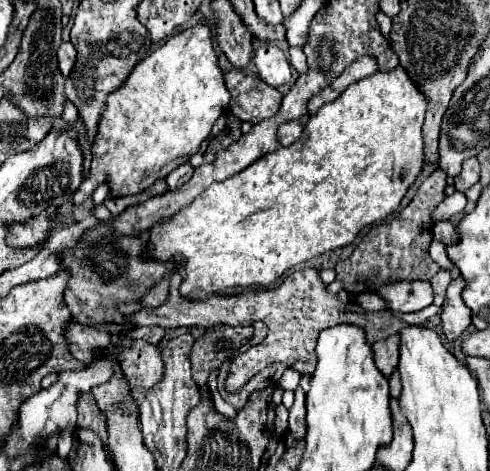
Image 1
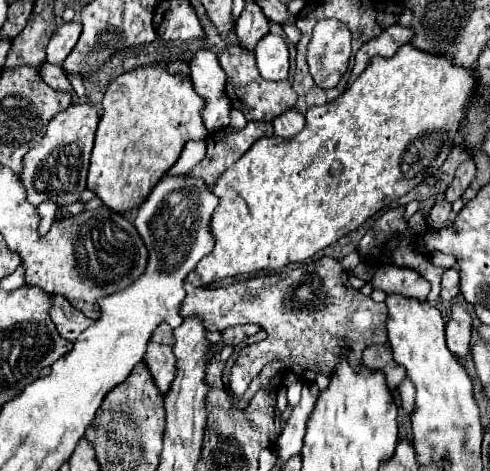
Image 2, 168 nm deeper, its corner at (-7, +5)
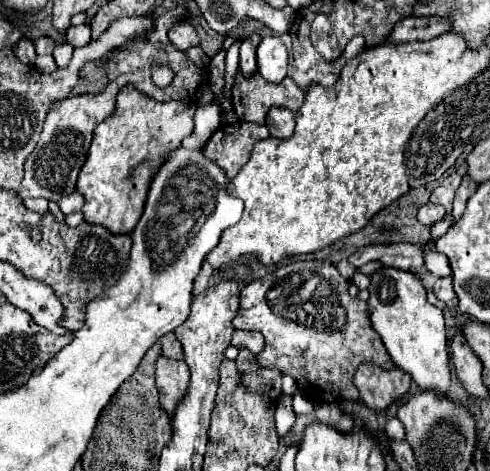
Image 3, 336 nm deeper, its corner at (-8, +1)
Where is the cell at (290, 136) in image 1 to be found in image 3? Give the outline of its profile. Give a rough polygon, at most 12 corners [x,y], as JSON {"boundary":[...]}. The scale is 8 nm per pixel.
{"boundary":[[288,108],[268,110],[266,126],[274,138],[294,134],[294,114]]}

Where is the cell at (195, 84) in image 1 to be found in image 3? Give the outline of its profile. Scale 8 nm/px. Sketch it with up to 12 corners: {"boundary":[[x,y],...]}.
{"boundary":[[134,86],[94,128],[84,222],[130,234],[152,174],[194,132],[194,102]]}

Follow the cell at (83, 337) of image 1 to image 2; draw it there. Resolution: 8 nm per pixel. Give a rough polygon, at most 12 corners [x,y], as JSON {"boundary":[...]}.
{"boundary":[[53,296],[51,320],[69,342],[93,324],[65,298]]}

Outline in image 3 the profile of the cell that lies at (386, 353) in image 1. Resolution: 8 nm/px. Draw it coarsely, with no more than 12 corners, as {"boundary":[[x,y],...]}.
{"boundary":[[360,364],[352,382],[368,408],[382,412],[408,394],[398,368]]}

